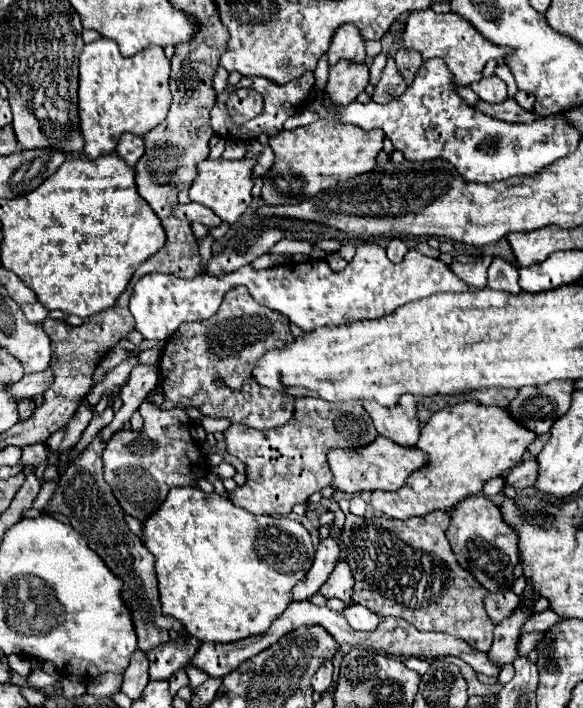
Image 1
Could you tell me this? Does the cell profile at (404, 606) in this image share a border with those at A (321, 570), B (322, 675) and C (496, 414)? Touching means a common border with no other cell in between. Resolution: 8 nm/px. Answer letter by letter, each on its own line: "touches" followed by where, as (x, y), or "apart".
A: touches (341, 546)
B: apart
C: touches (413, 516)

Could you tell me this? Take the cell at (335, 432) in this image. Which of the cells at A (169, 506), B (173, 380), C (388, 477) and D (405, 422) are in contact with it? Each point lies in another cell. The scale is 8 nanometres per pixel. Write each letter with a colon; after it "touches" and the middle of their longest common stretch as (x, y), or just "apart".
A: touches (254, 513)
B: touches (269, 428)
C: touches (344, 448)
D: touches (370, 418)

